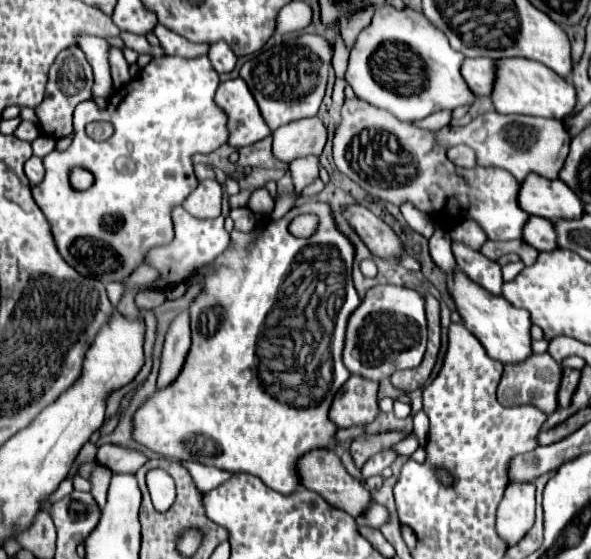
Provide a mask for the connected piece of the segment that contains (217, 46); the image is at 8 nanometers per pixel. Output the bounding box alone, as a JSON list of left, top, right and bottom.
[208,41,236,73]

